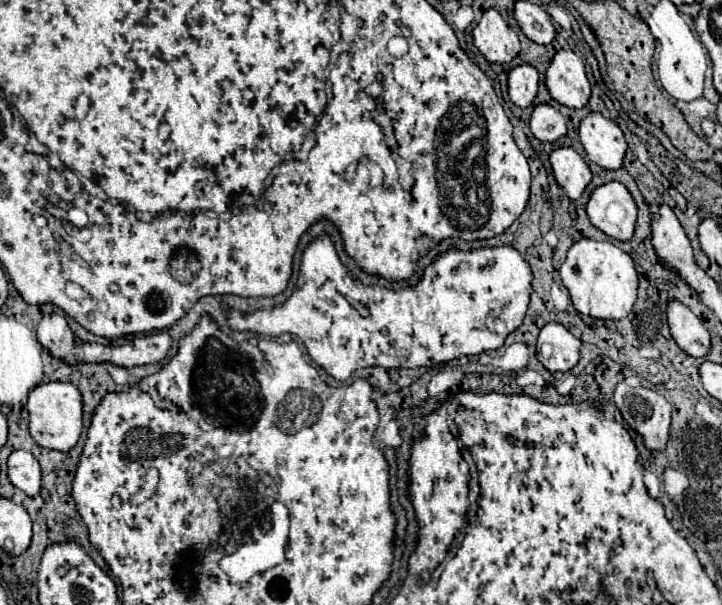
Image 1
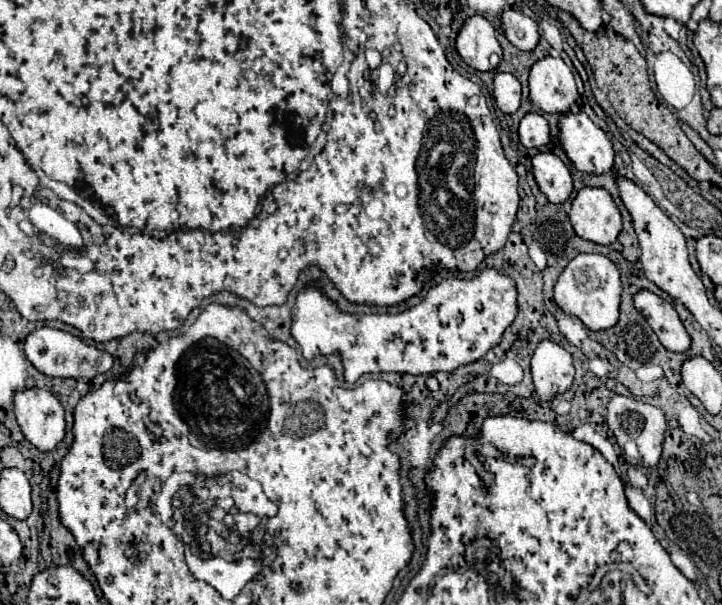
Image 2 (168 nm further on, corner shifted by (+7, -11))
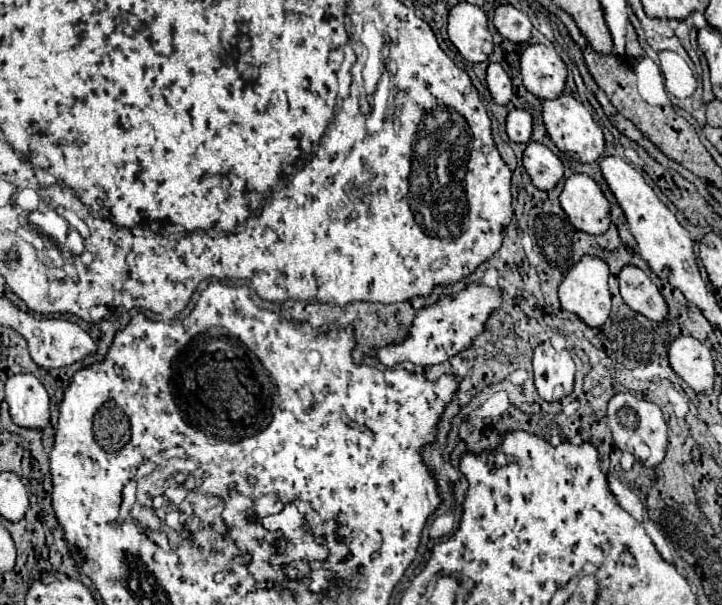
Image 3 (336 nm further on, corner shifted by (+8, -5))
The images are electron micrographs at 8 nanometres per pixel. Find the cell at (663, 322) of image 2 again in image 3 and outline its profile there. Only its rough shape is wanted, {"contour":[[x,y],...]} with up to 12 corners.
{"contour":[[637,266],[619,272],[623,302],[661,322],[667,304],[659,288]]}

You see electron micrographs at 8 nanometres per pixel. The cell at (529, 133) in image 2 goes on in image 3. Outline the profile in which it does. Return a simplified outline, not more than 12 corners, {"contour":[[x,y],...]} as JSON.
{"contour":[[507,114],[505,132],[511,142],[531,140],[531,114]]}

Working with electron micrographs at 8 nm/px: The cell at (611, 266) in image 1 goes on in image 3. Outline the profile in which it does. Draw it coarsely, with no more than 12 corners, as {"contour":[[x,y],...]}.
{"contour":[[583,256],[559,286],[561,306],[587,326],[611,312],[609,268]]}

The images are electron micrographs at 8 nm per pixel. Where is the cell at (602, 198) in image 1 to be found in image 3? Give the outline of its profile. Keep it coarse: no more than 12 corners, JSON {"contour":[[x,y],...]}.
{"contour":[[585,174],[565,180],[559,204],[581,232],[609,228],[609,202]]}

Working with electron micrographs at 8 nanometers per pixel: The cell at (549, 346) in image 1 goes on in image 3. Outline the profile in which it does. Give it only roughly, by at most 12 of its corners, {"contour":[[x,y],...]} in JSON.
{"contour":[[539,344],[533,372],[543,400],[573,392],[575,362],[567,350]]}

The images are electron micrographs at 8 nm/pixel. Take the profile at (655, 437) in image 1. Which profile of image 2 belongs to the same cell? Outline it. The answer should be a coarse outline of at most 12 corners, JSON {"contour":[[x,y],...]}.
{"contour":[[612,396],[608,428],[640,464],[654,468],[666,432],[664,412],[632,396]]}

